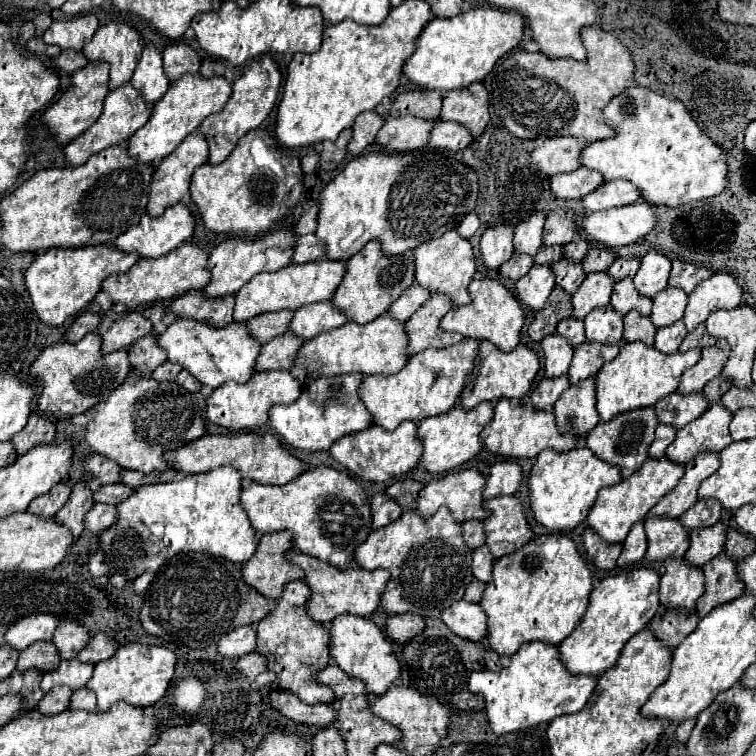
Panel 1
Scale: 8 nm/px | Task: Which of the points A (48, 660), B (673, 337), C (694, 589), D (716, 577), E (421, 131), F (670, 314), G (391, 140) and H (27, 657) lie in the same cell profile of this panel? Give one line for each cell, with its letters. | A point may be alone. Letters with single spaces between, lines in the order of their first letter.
A H
B
C
D
E G
F

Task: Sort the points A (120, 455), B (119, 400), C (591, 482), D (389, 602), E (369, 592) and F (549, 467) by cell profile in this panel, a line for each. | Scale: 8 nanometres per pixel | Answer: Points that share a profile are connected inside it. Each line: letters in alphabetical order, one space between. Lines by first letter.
A B
C F
D
E

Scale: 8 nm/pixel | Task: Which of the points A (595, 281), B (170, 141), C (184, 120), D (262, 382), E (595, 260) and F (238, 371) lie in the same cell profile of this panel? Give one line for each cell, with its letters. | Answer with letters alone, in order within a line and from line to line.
A
B C
D
E
F

